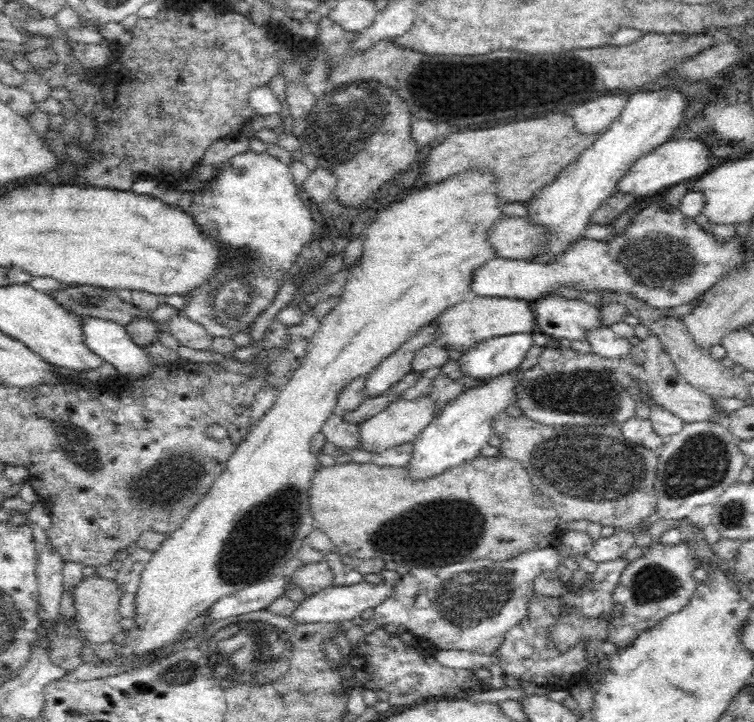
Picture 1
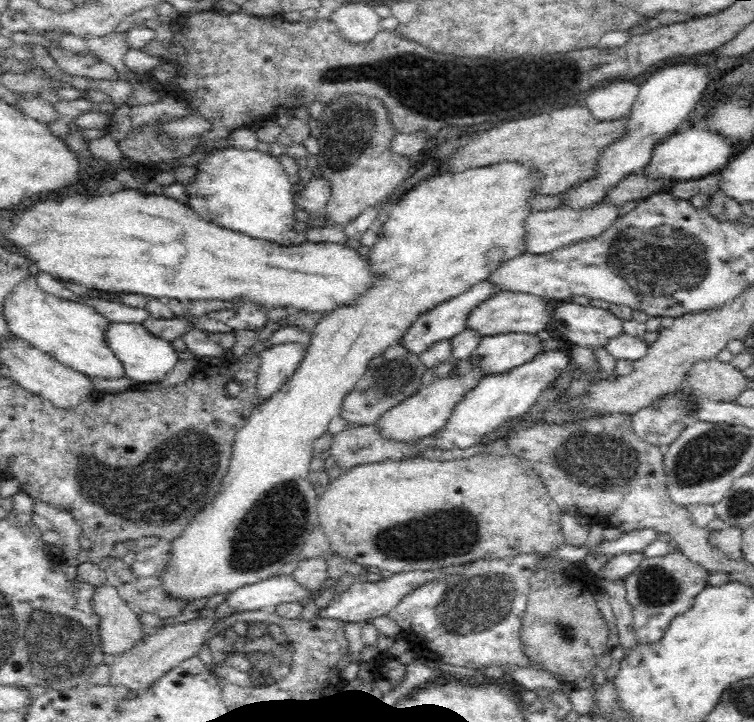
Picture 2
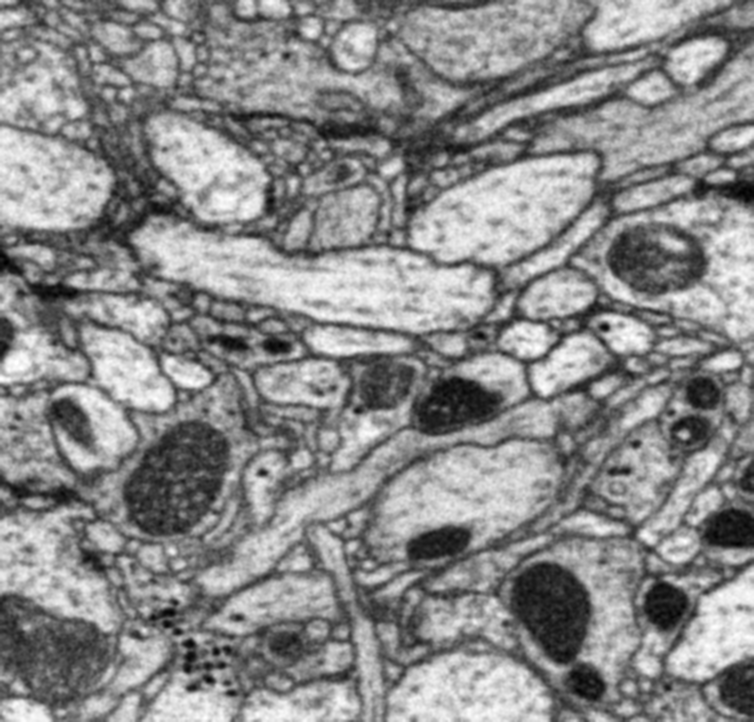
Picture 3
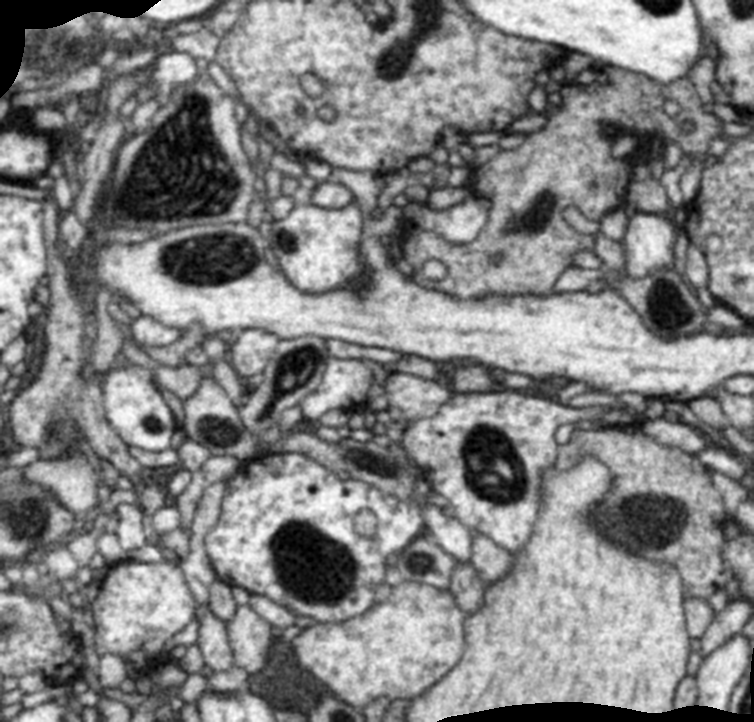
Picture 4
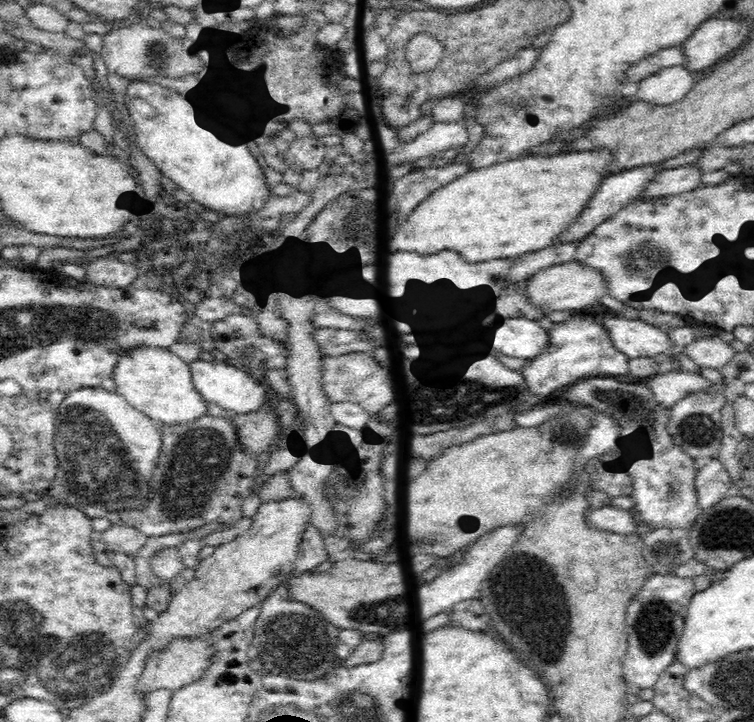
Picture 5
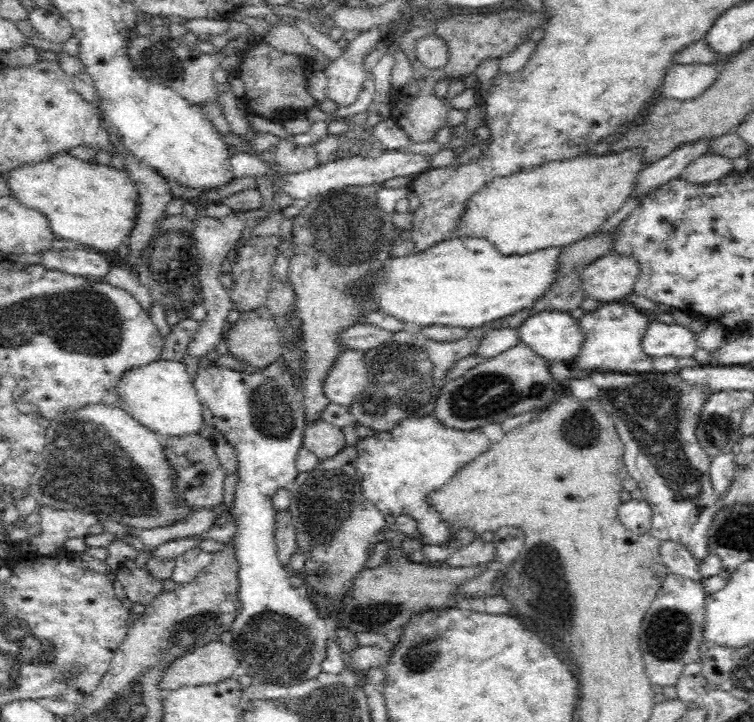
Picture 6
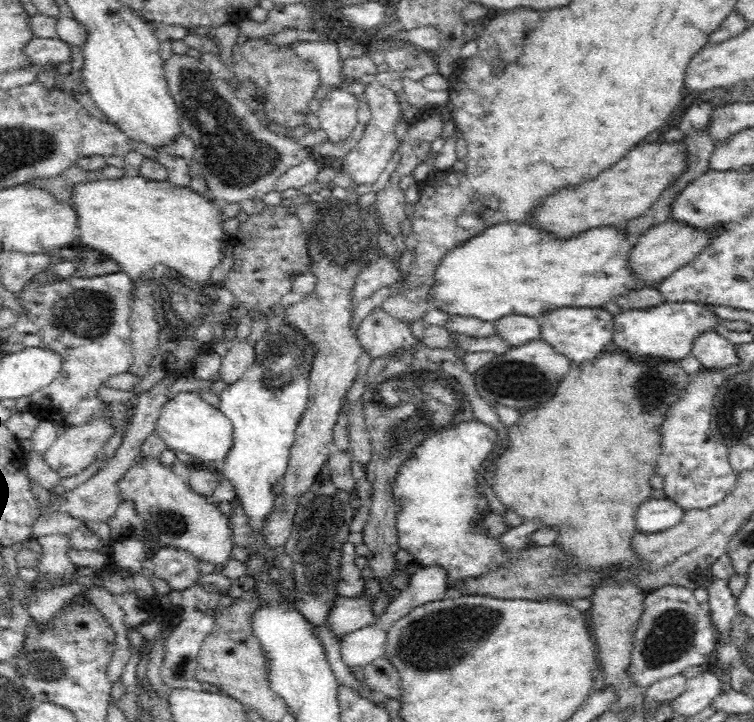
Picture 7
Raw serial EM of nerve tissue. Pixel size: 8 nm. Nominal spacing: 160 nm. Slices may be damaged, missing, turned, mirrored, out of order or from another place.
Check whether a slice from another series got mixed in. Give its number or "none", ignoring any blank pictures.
4

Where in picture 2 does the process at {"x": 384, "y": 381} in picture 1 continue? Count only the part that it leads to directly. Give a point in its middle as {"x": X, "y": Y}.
{"x": 445, "y": 321}

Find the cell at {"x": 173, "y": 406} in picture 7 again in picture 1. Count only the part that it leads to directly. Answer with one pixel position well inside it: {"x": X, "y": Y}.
{"x": 19, "y": 312}

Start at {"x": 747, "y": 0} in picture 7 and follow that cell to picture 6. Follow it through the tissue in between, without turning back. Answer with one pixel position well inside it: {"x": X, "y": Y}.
{"x": 737, "y": 27}

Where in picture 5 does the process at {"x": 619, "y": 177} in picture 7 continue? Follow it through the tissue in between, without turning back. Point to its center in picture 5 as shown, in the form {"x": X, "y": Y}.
{"x": 509, "y": 209}

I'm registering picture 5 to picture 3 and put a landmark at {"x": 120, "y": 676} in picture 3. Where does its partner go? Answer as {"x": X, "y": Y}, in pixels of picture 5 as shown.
{"x": 131, "y": 675}

